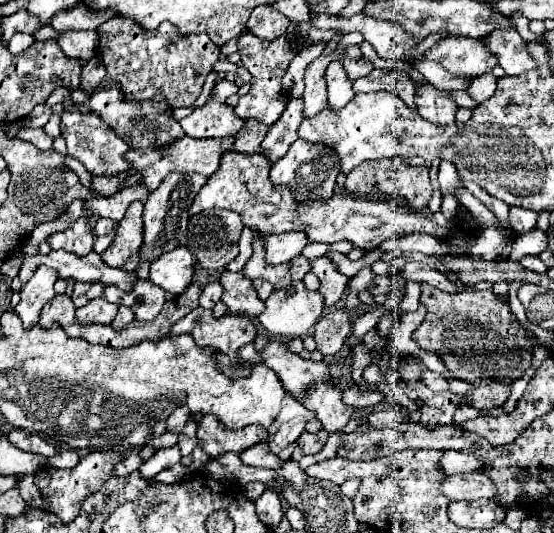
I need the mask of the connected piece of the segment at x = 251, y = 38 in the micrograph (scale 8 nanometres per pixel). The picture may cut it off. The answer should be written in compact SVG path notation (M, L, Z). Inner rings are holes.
M244 31L238 37L238 51L242 57L242 65L250 71L252 81L250 81L250 91L238 99L238 105L234 107L234 113L238 117L252 117L264 125L272 125L278 121L278 117L284 113L288 99L284 93L280 93L280 79L286 73L290 61L296 55L296 41L292 35L278 37L276 41L262 41L250 31Z

